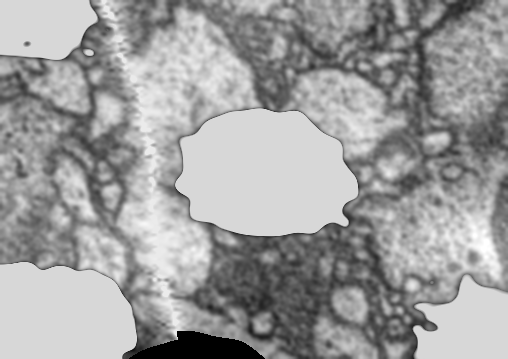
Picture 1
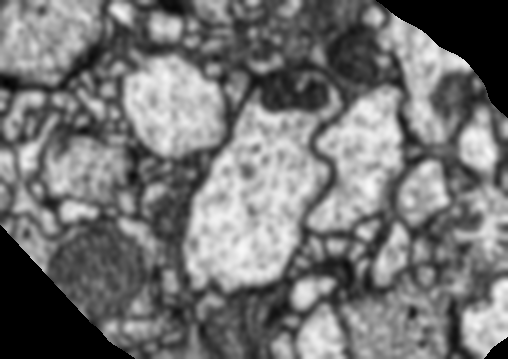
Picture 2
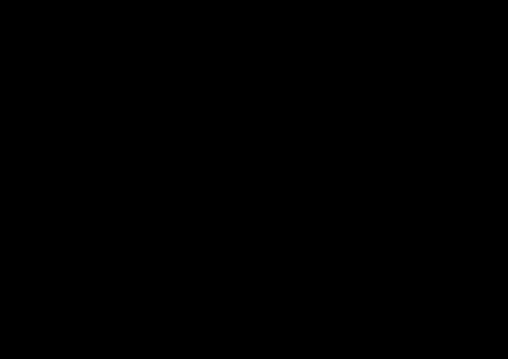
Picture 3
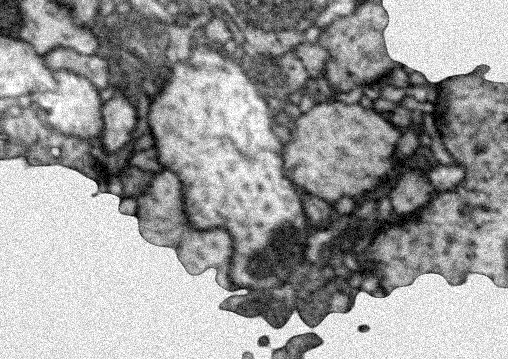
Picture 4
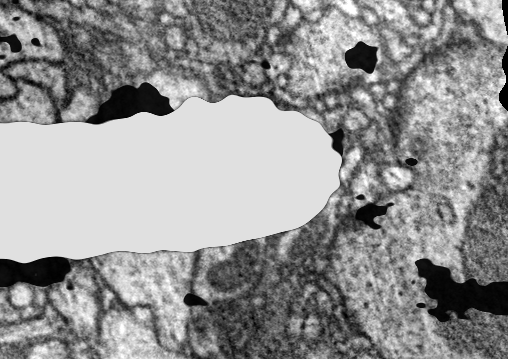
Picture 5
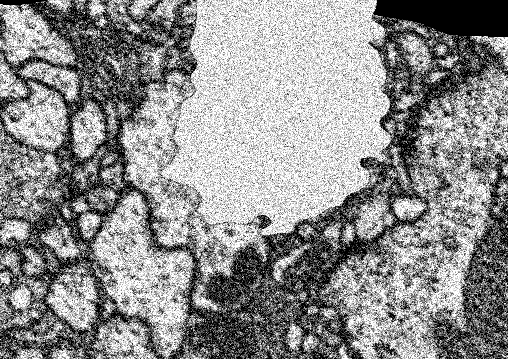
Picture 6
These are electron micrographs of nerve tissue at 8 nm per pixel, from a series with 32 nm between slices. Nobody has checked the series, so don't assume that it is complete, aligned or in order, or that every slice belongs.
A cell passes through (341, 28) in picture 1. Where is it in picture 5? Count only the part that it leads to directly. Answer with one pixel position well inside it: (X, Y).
(328, 56)

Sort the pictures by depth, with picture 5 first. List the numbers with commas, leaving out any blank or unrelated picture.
5, 6, 4, 2, 1

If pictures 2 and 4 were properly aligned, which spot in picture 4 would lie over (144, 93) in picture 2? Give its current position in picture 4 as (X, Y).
(376, 139)

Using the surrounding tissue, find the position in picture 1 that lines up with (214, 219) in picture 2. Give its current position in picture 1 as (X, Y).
(219, 70)

